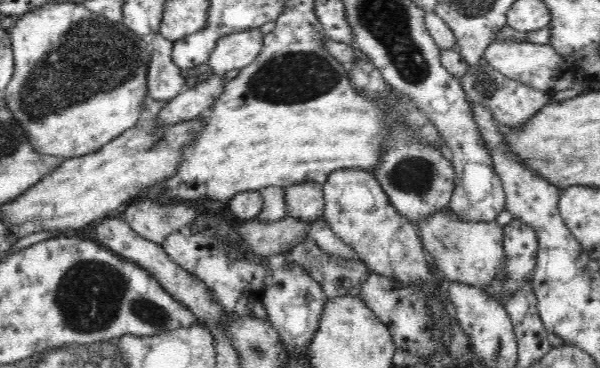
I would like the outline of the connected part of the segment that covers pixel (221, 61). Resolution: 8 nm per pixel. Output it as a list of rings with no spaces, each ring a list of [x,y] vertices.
[[[246,29],[242,32],[230,33],[217,40],[209,56],[208,73],[217,76],[231,76],[249,66],[263,48],[264,34],[259,29]]]

